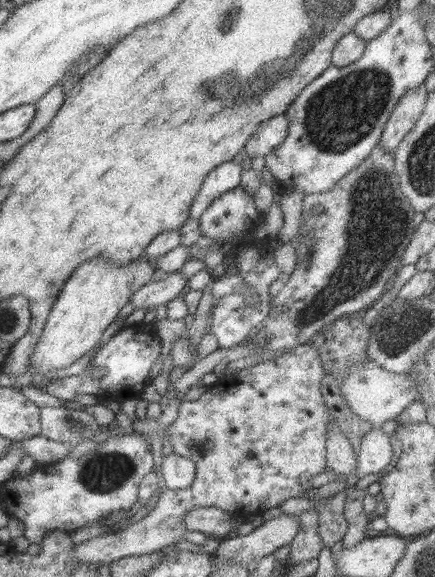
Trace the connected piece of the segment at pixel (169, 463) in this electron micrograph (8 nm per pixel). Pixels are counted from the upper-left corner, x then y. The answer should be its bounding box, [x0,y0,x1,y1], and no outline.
[159,452,195,489]

